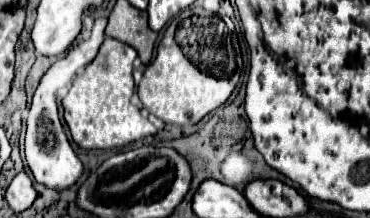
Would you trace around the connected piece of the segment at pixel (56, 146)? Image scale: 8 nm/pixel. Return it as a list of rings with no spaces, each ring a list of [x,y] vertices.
[[[97,18],[95,20],[95,26],[91,30],[91,36],[89,40],[77,44],[75,48],[71,48],[67,52],[65,58],[57,60],[47,72],[45,76],[41,78],[35,94],[33,94],[33,100],[31,100],[31,108],[29,108],[29,116],[27,116],[27,134],[25,134],[25,156],[27,156],[27,162],[29,162],[29,168],[35,176],[37,182],[49,186],[49,188],[57,188],[57,190],[63,190],[63,188],[69,188],[71,184],[77,182],[77,178],[81,176],[83,172],[83,164],[79,162],[79,158],[75,156],[67,136],[65,136],[65,130],[61,126],[61,120],[59,120],[59,114],[57,114],[57,102],[55,102],[55,94],[57,90],[63,86],[63,84],[71,84],[73,78],[75,78],[75,72],[77,68],[83,68],[87,66],[101,42],[103,42],[103,30],[107,26],[107,18]]]

